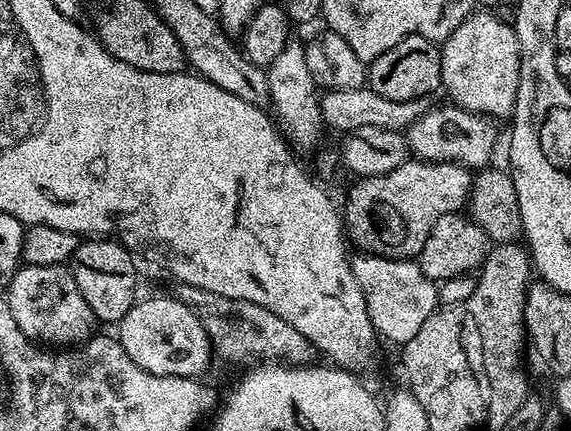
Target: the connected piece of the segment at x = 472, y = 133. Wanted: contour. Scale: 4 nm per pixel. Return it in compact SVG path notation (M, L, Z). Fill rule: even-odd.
M446 104L440 110L429 108L421 117L412 122L405 130L405 137L410 153L421 162L457 162L471 168L483 168L490 163L492 167L503 168L508 165L508 143L499 142L499 134L494 130L496 123L482 114L470 114L454 104Z

